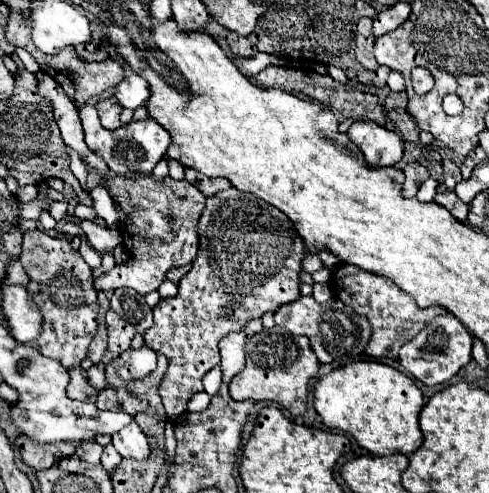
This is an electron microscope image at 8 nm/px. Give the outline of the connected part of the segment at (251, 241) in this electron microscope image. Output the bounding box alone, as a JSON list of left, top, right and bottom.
[143,188,305,420]

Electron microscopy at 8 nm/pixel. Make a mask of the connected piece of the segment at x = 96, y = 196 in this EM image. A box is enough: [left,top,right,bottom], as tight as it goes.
[89,186,120,229]

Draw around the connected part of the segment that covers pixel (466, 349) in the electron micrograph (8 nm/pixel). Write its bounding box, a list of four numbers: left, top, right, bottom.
[399,314,473,386]

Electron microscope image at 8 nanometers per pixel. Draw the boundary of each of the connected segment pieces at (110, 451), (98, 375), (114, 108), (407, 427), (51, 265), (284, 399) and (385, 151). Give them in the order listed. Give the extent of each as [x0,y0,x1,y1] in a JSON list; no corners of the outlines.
[[101,444,123,474],[89,366,107,392],[97,96,123,128],[315,360,425,456],[21,230,97,368],[229,332,319,416],[349,120,403,166]]

